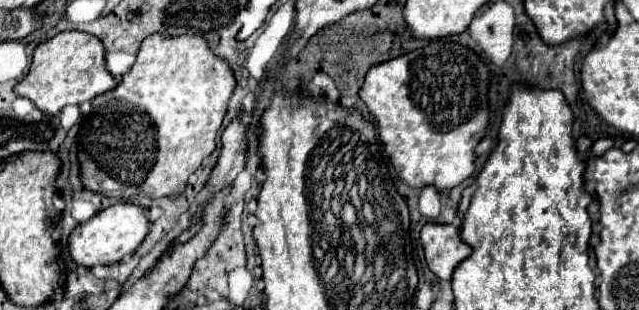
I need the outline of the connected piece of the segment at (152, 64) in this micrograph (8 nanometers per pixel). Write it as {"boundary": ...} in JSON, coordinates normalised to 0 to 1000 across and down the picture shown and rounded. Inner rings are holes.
{"boundary":[[[241,106],[235,119],[228,119],[222,132],[222,152],[216,165],[213,203],[207,210],[207,223],[191,248],[191,261],[182,274],[182,287],[160,300],[153,313],[144,319],[144,365],[135,377],[135,390],[125,410],[125,435],[122,435],[122,519],[128,539],[128,584],[135,610],[144,610],[150,623],[160,623],[166,635],[178,635],[178,642],[216,642],[216,635],[235,635],[235,642],[247,642],[247,635],[279,635],[288,603],[294,571],[316,532],[316,519],[338,481],[338,442],[341,423],[347,410],[347,384],[354,371],[357,352],[357,326],[360,306],[366,300],[369,281],[369,255],[366,235],[357,210],[354,190],[341,184],[338,171],[332,171],[332,158],[326,152],[326,139],[316,119],[304,119],[304,113],[282,113],[282,119],[257,119],[254,106]]]}

